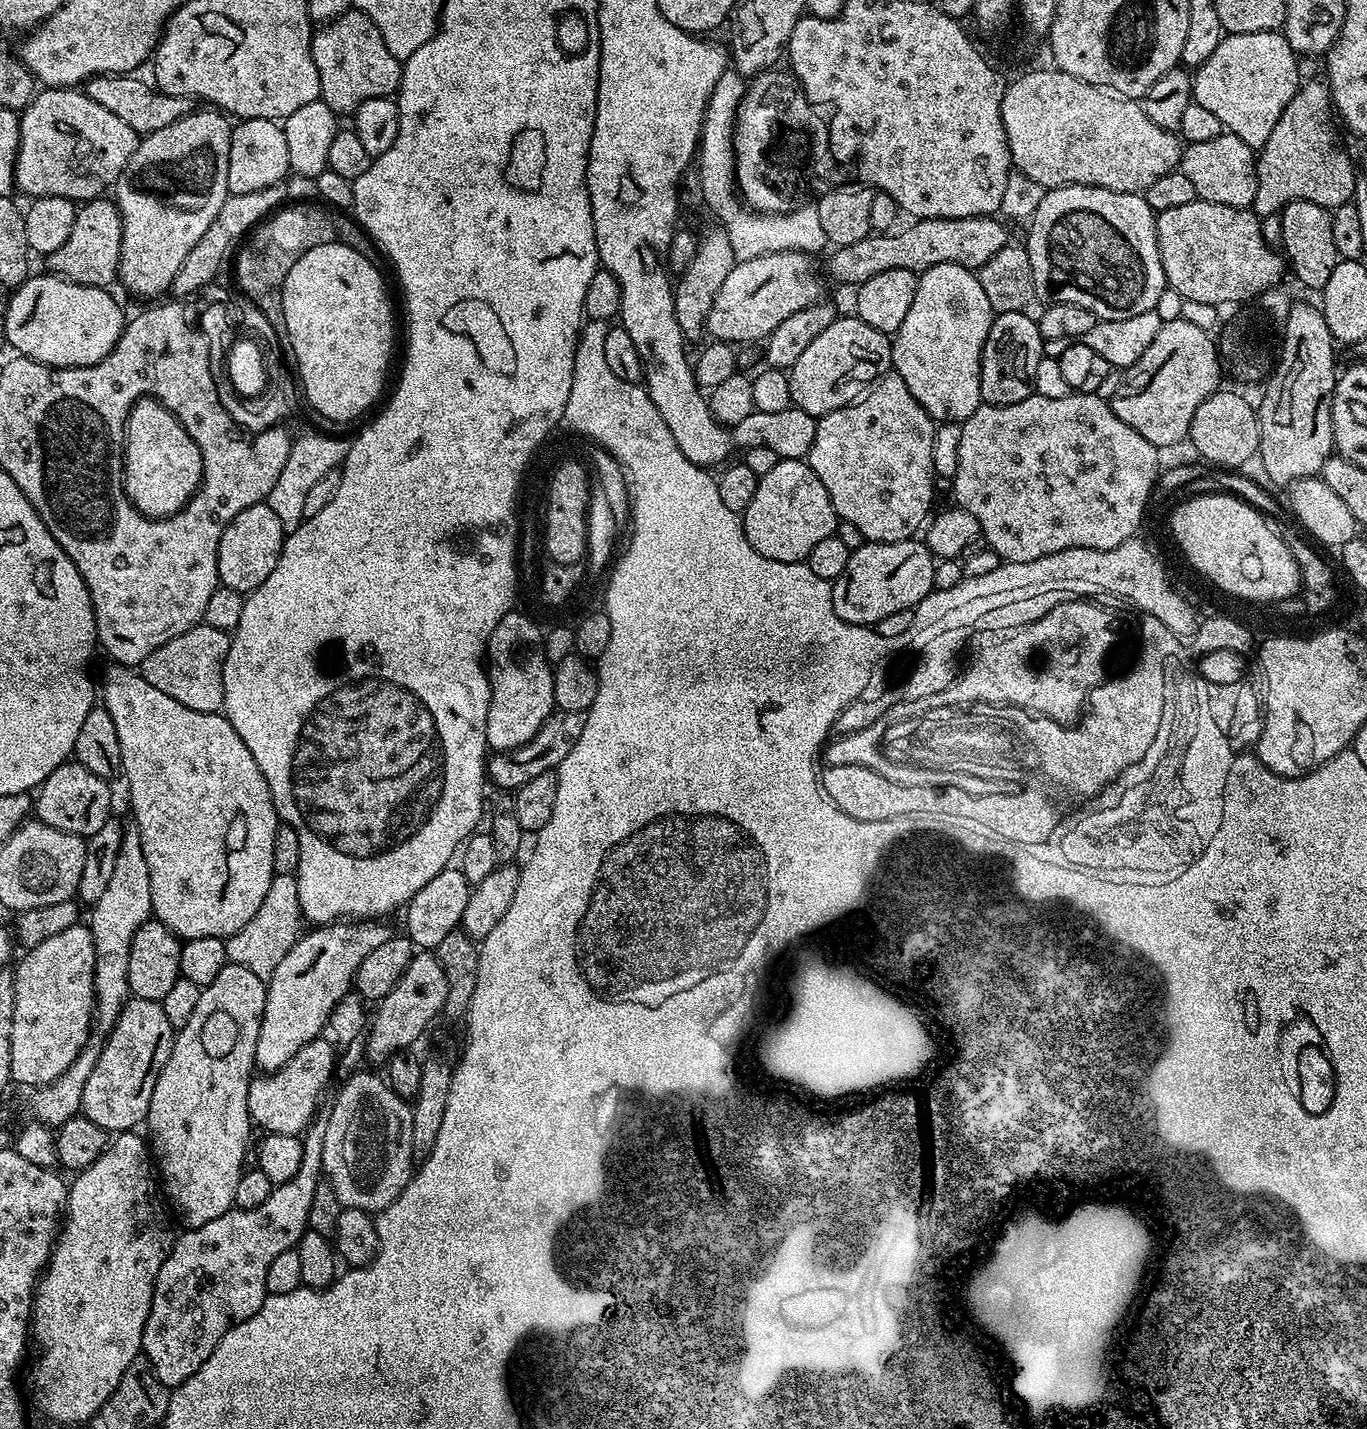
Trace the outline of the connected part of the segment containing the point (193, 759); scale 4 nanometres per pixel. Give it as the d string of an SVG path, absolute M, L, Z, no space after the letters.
M115 662L109 663L104 672L104 688L102 684L102 706L114 721L118 729L118 746L122 750L122 780L128 783L128 800L132 803L132 816L136 819L135 831L142 838L142 854L146 854L146 866L150 866L150 890L152 891L152 916L163 924L181 941L194 938L227 938L233 936L262 906L262 900L270 890L270 882L275 878L274 844L275 832L282 821L276 815L276 807L270 794L270 786L266 786L266 778L262 770L258 770L258 762L254 762L254 754L246 750L242 738L234 730L228 717L220 712L199 712L190 710L190 706L182 706L182 702L174 702L170 694L162 694L155 686L150 686L135 667Z

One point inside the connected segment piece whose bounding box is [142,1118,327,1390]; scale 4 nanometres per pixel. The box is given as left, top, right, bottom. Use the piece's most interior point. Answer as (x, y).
(215, 1277)

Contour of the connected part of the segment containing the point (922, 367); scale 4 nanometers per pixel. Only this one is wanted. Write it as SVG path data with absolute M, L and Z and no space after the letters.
M939 264L919 273L914 302L902 321L902 326L898 326L891 337L892 368L900 375L902 382L906 382L910 394L918 398L922 410L926 410L933 421L945 420L956 426L968 420L970 414L980 408L980 359L984 343L990 334L993 315L990 301L973 269L957 264Z

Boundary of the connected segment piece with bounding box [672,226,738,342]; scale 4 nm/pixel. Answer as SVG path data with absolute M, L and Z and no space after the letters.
M715 226L705 236L701 235L696 242L696 253L690 266L679 273L674 284L672 297L674 298L674 318L678 318L678 326L682 330L685 341L692 342L706 332L708 315L714 306L714 298L726 282L730 270L738 263L734 258L734 246L730 246L730 238L723 227Z

